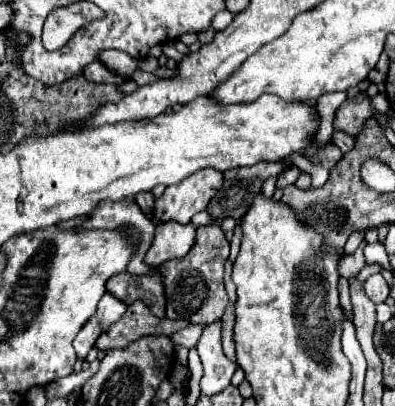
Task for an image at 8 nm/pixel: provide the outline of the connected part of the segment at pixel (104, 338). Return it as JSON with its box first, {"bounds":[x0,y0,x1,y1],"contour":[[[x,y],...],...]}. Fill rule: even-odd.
{"bounds":[96,301,190,349],"contour":[[[136,301],[136,303],[132,303],[130,307],[128,307],[128,311],[124,313],[124,317],[118,321],[118,323],[114,323],[106,333],[102,333],[100,337],[98,337],[98,341],[96,341],[96,347],[98,349],[122,349],[122,347],[126,347],[128,343],[132,343],[132,341],[138,341],[142,335],[172,335],[172,333],[176,333],[176,331],[180,331],[182,327],[186,327],[186,325],[190,325],[190,323],[186,323],[184,319],[176,319],[176,321],[170,321],[170,319],[158,319],[158,317],[154,317],[152,313],[150,313],[150,309],[142,303],[142,301]]]}

